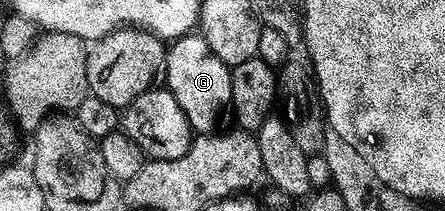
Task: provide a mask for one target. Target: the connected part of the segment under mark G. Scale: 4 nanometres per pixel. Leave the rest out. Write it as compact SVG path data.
M188 33L166 48L165 79L166 75L165 86L177 97L177 105L181 105L181 113L185 113L192 132L214 132L220 126L219 118L226 116L231 106L231 68L209 49L202 34Z

